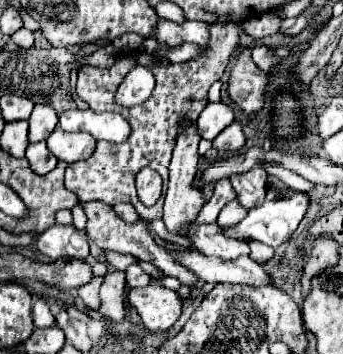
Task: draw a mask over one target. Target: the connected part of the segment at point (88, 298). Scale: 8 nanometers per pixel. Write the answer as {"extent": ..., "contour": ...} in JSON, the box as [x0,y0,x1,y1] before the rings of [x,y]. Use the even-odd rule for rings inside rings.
{"extent":[77,276,103,310],"contour":[[[93,276],[93,280],[81,288],[77,288],[77,296],[83,300],[85,306],[89,306],[91,310],[97,310],[99,308],[99,286],[101,286],[103,278],[99,276]]]}

